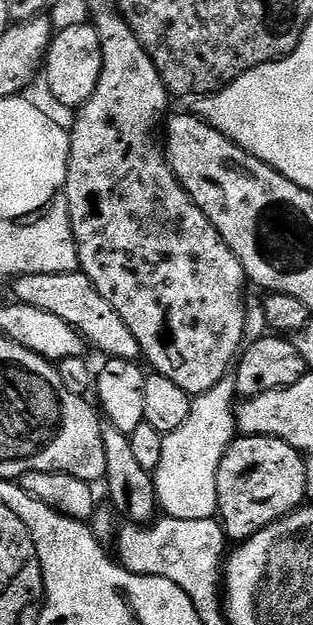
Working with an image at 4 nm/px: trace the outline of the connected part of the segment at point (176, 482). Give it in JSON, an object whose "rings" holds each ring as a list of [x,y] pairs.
{"rings":[[[231,374],[222,377],[222,381],[218,381],[218,385],[214,385],[214,389],[210,389],[206,393],[195,396],[192,400],[192,408],[190,409],[190,417],[186,417],[186,421],[182,421],[182,425],[178,425],[178,429],[174,429],[169,435],[164,436],[162,441],[162,461],[158,461],[158,469],[154,472],[156,481],[156,502],[162,508],[163,514],[169,519],[211,519],[218,511],[218,465],[222,461],[222,457],[226,453],[226,449],[232,444],[233,439],[237,438],[236,430],[236,412],[234,404],[237,402],[236,381]]]}

